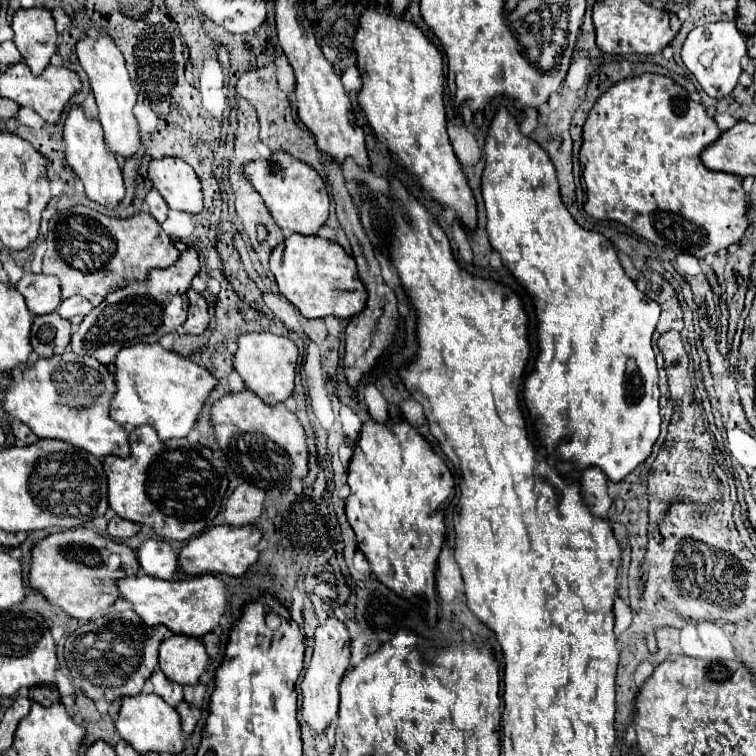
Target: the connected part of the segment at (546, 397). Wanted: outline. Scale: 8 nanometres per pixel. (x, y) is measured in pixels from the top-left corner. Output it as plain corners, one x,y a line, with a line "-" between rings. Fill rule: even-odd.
499,106
489,128
485,134
485,168
483,168
483,176
481,176
481,190
483,190
483,200
485,200
485,210
487,210
487,234
489,234
489,242
491,246
501,254
503,264
511,270
511,274
525,286
525,290
533,296
535,302
535,312
537,312
537,338
539,338
539,356
535,360
535,368
533,374
527,376
525,380
525,404
531,412
531,416
535,418
537,424
537,432
539,432
539,440
543,442
543,446
559,456
561,460
573,460
579,464
579,468
587,468
587,466
599,466
603,470
603,474
613,480
619,482
623,480
633,468
637,468
641,462
645,462
653,450
653,444
659,438
659,424
661,424
661,416
659,416
659,388
657,388
657,366
655,366
655,352
651,346
651,336
655,332
661,308
659,304
655,304
655,300
651,300
647,294
643,294
635,282
625,274
617,252
613,248
613,244
599,232
591,232
591,230
583,230
573,216
569,214
569,210
565,208
561,196
559,196
559,184
557,184
557,176
555,176
555,166
551,162
551,158
547,156
547,152
543,150
541,144
537,144
535,140
523,136
519,132
519,124
515,120
515,116
505,108
-
627,358
635,358
637,366
639,366
639,376
627,376
625,372
625,362

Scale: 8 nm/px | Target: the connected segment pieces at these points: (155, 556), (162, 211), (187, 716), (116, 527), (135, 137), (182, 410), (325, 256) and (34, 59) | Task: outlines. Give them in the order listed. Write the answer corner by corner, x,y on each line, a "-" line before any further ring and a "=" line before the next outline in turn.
149,538
137,548
137,562
145,574
169,580
177,570
177,552
167,540
=
149,190
147,198
145,198
145,210
157,222
165,222
165,218
167,218
167,202
163,200
163,196
157,190
=
181,702
181,704
177,706
177,712
179,712
179,716
181,716
183,732
185,732
185,734
191,734
193,728
197,726
199,718
201,718
201,710
195,708
195,706
187,706
185,702
=
113,516
113,518
109,520
109,526
107,526
109,536
113,536
113,538
117,538
117,540
127,540
127,538
135,536
139,530
141,530
139,524
129,522
129,520
123,520
123,518
119,518
119,516
=
99,32
97,38
91,38
89,34
85,34
77,42
77,56
79,56
83,70
89,76
89,84
91,84
91,90
95,94
95,102
99,108
99,122
101,122
103,132
105,132
107,148
115,156
121,156
121,158
129,158
129,156
137,154
137,150
139,150
139,126
137,126
137,120
133,116
133,106
137,102
137,94
133,90
131,78
129,78
127,68
125,68
125,58
123,58
119,46
105,32
=
137,344
123,348
115,358
115,394
111,396
111,418
123,426
143,426
151,424
159,438
171,440
171,438
183,438
189,434
189,430
195,426
201,404
211,392
211,388
217,384
217,380
199,364
195,364
189,358
179,356
177,352
165,350
161,344
=
291,234
283,242
283,258
279,268
271,268
279,292
299,308
305,318
349,318
359,314
367,302
367,288
363,286
357,264
337,242
319,238
=
19,8
13,14
13,42
33,74
41,74
57,48
55,18
45,8

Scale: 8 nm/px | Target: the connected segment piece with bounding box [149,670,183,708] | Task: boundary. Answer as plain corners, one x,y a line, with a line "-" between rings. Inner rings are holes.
161,670
153,672
149,680
153,682
153,688
155,688
153,692
157,696
161,696
169,706
175,708
183,700
183,686
181,684
175,684
173,680
167,680
167,676
163,676

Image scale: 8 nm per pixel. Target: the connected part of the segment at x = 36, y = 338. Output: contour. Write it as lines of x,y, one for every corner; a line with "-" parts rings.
59,314
35,316
31,326
31,346
39,356
49,358
63,354
69,344
69,338
71,338
69,320
61,318

